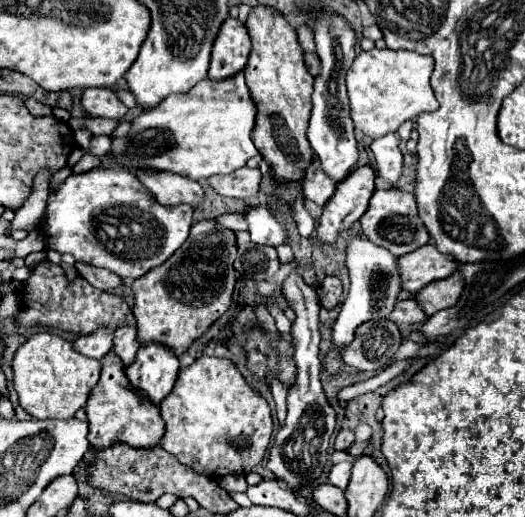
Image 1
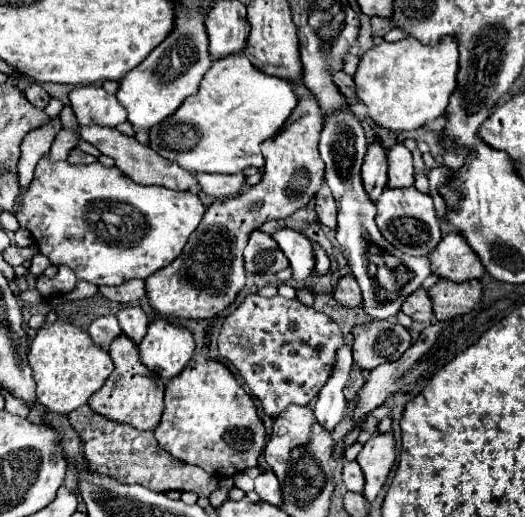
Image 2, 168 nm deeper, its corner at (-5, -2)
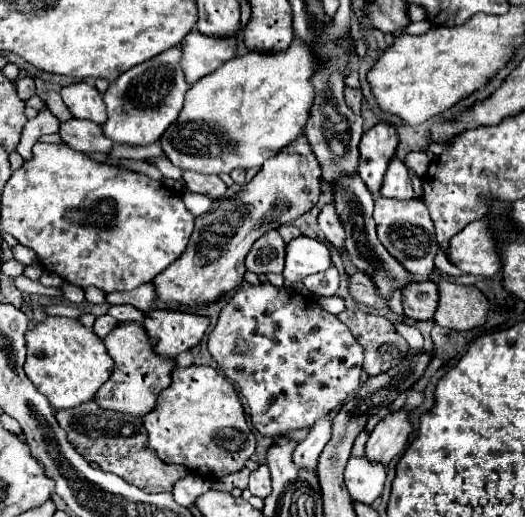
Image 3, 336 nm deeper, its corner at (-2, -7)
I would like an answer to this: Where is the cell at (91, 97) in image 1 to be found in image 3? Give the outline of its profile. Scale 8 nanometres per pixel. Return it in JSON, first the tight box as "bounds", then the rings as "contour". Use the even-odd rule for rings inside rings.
{"bounds":[61,81,107,125],"contour":[[[81,81],[75,85],[63,87],[61,97],[63,97],[65,105],[69,107],[69,111],[73,113],[73,117],[89,119],[99,125],[103,125],[107,121],[107,109],[105,109],[103,97],[91,83]]]}

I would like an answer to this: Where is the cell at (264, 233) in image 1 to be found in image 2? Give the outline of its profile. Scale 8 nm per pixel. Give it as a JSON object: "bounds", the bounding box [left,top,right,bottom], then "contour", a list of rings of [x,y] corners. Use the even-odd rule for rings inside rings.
{"bounds":[272,228,316,282],"contour":[[[286,228],[286,230],[276,232],[276,234],[272,234],[272,238],[278,242],[280,250],[290,260],[292,278],[298,280],[298,282],[304,280],[304,278],[308,278],[312,274],[314,266],[316,266],[312,242],[304,234],[296,232],[292,228]]]}

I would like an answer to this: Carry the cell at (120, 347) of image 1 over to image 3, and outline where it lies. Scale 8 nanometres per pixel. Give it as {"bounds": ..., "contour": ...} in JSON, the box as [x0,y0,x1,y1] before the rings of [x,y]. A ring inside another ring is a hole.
{"bounds":[109,305,143,323],"contour":[[[117,305],[109,309],[109,315],[115,317],[119,323],[143,323],[143,311],[135,309],[133,305]]]}

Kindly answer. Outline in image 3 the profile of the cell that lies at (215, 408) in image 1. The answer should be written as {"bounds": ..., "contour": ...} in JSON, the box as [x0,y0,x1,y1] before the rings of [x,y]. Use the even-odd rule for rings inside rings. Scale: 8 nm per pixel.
{"bounds":[143,365,255,479],"contour":[[[191,365],[187,369],[175,369],[171,379],[171,385],[159,393],[155,409],[143,417],[143,425],[149,433],[149,447],[159,455],[161,461],[185,465],[189,471],[203,477],[211,475],[211,479],[219,479],[223,475],[241,471],[249,457],[255,453],[255,433],[249,427],[245,409],[233,385],[217,369],[197,365]]]}

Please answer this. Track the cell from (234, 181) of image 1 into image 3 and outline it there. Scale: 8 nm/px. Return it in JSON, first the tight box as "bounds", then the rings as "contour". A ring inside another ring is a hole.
{"bounds":[183,171,227,199],"contour":[[[183,171],[183,181],[189,191],[207,195],[211,199],[221,199],[227,195],[227,185],[217,175],[201,175],[195,171]]]}

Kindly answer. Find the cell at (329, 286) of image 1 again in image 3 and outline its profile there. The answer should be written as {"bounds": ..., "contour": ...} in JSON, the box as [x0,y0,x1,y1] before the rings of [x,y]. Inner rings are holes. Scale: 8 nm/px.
{"bounds":[349,273,387,309],"contour":[[[355,273],[349,277],[349,295],[357,301],[359,307],[367,309],[385,309],[387,301],[381,301],[377,297],[373,281],[365,273]]]}

